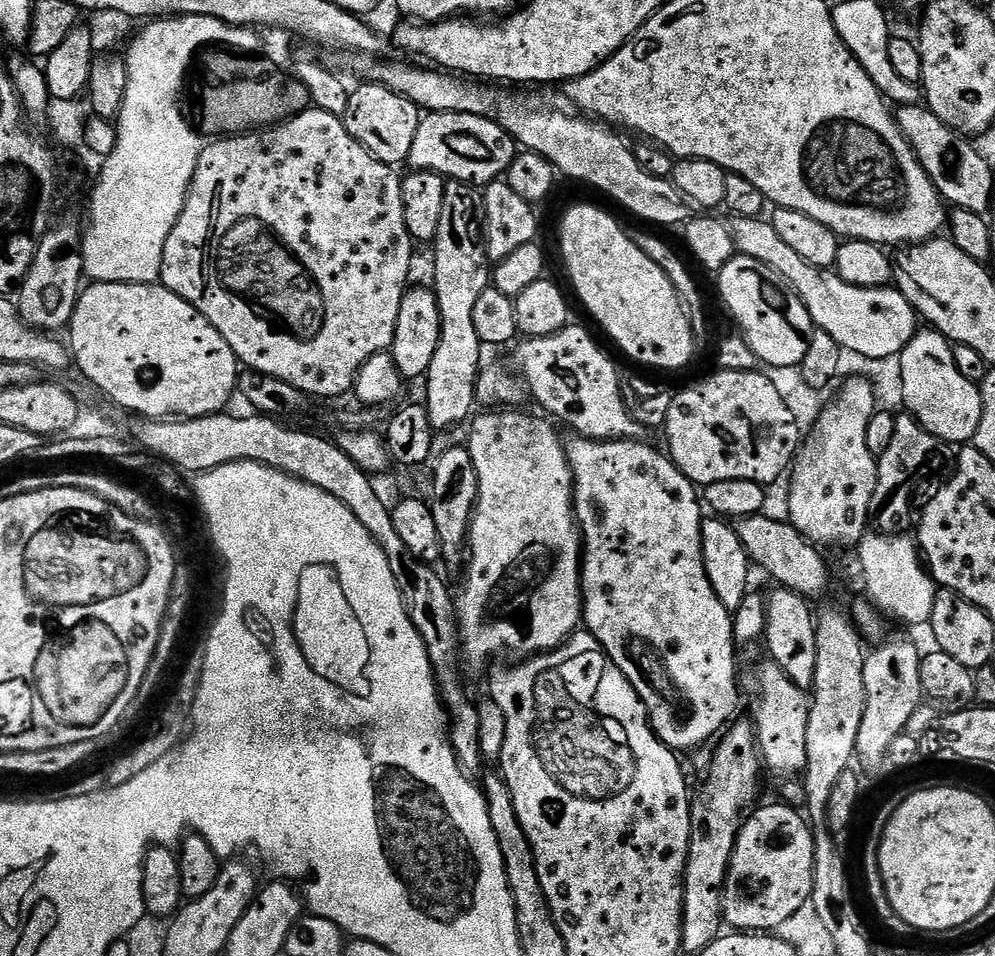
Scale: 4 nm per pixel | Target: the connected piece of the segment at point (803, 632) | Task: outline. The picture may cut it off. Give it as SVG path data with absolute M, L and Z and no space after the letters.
M773 587L772 593L767 593L764 613L763 643L768 643L767 655L800 688L808 690L813 687L812 679L816 673L818 662L818 642L816 641L816 616L805 597L789 588Z

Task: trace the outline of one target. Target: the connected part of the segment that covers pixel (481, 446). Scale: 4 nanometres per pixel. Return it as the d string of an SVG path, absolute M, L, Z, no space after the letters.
M484 410L484 413L480 417L477 415L475 419L471 421L472 428L467 433L467 443L466 447L468 452L472 456L472 461L474 462L474 470L478 474L478 494L476 495L476 506L474 509L475 515L472 517L472 523L468 529L468 538L466 541L467 547L470 551L466 556L466 565L468 564L468 569L465 570L464 585L461 586L460 592L458 588L458 595L455 597L456 602L456 618L460 622L460 642L462 645L462 656L465 661L473 660L474 663L480 664L483 660L492 660L495 656L500 656L503 652L509 652L510 655L516 656L512 658L531 658L542 652L550 652L554 648L560 647L573 632L577 631L582 624L582 613L584 610L584 594L580 591L580 561L582 559L582 537L580 535L580 529L576 522L576 513L572 507L572 468L568 464L568 454L566 451L565 441L562 439L560 441L560 436L551 428L553 425L549 423L547 419L539 420L536 416L527 416L526 413L520 412L524 410Z

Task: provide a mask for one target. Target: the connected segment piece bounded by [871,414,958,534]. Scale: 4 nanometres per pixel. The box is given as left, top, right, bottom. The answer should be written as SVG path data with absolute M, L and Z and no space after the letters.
M903 415L896 416L890 450L878 457L878 486L874 486L872 495L871 519L884 534L900 534L907 529L904 527L912 516L912 491L916 484L924 484L935 476L947 477L958 455L953 445L924 429L913 415Z

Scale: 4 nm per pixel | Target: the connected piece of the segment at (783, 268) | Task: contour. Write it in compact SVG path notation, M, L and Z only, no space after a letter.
M735 217L731 221L732 237L736 251L770 266L783 276L788 287L802 298L806 310L810 310L813 325L819 331L830 334L845 353L865 356L868 360L888 360L899 357L900 352L918 331L918 317L912 303L894 286L863 288L844 281L835 270L815 268L774 230L764 218Z

